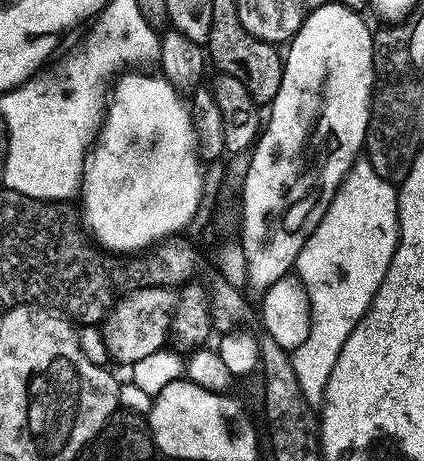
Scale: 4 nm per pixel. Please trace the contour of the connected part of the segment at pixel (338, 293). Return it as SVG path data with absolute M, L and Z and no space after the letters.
M358 158L339 185L331 205L327 205L327 213L323 213L319 225L315 225L311 237L307 237L303 249L299 249L295 273L309 297L309 335L303 340L303 345L292 351L289 360L295 369L299 389L303 389L303 397L307 397L307 405L314 409L325 402L327 380L331 378L331 369L335 369L335 361L339 361L343 341L351 337L351 329L355 329L367 313L391 265L391 257L397 248L397 193L398 188L394 184L375 173L368 158Z

